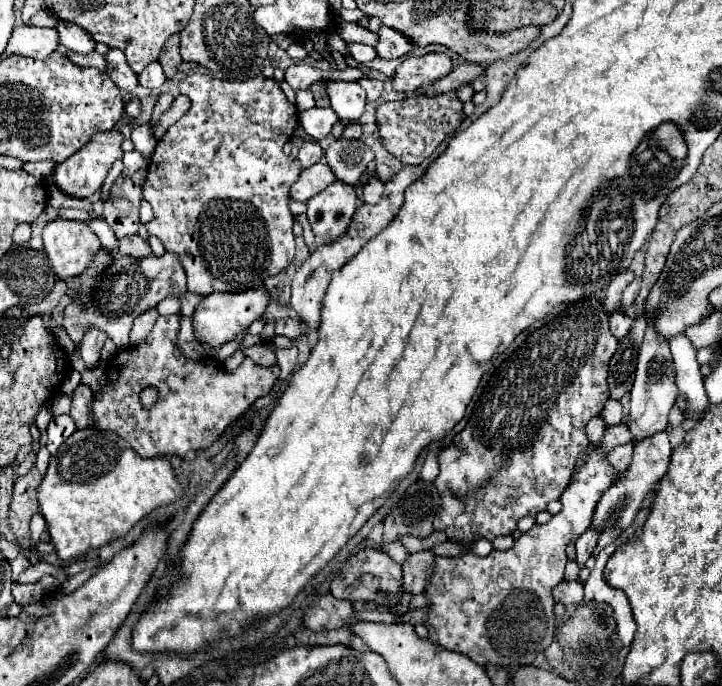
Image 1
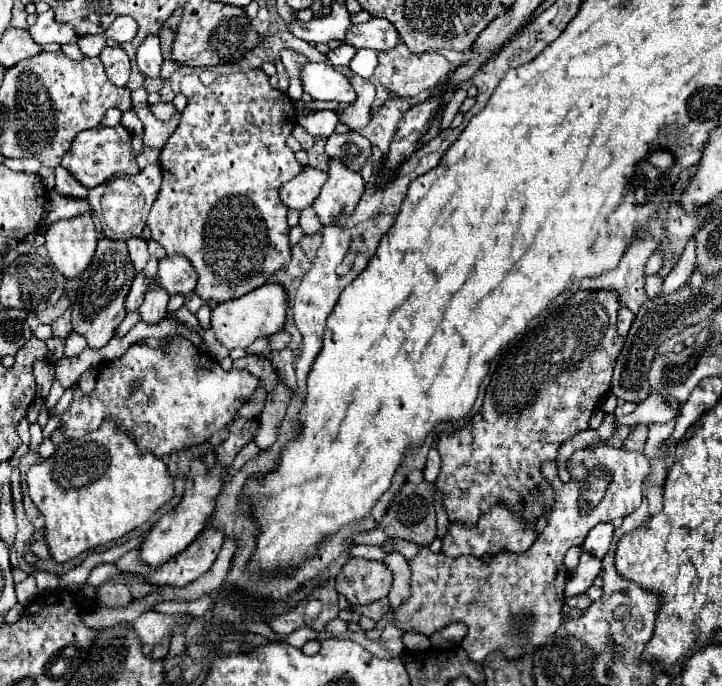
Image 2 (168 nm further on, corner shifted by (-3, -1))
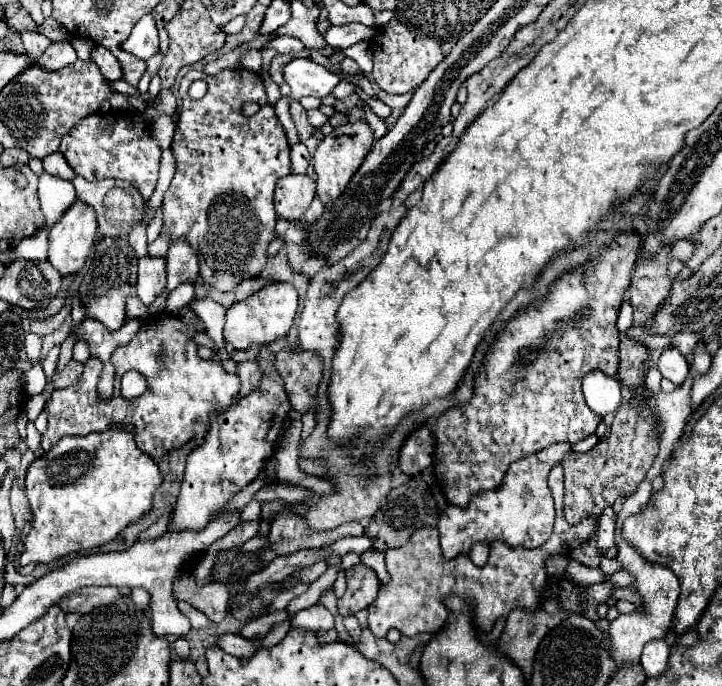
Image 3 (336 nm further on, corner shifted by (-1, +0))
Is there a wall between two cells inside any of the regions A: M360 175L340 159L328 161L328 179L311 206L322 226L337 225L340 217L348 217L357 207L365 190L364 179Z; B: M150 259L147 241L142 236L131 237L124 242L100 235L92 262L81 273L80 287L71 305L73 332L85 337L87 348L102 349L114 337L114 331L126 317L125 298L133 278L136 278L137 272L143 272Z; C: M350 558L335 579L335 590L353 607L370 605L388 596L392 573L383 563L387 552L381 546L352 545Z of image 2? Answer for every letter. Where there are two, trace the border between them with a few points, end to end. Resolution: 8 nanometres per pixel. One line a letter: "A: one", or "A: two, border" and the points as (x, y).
A: one
B: two, border (125, 242), (129, 258), (137, 271)
C: two, border (350, 558), (363, 557), (382, 562)

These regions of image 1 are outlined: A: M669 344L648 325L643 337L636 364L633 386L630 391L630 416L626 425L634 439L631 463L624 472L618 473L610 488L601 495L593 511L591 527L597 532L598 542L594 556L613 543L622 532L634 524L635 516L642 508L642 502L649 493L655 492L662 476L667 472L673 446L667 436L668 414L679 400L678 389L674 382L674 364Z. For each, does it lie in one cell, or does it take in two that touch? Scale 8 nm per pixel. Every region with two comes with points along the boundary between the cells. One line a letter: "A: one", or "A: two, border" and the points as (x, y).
A: two, border (666, 430), (655, 431), (648, 436), (640, 437), (634, 441)

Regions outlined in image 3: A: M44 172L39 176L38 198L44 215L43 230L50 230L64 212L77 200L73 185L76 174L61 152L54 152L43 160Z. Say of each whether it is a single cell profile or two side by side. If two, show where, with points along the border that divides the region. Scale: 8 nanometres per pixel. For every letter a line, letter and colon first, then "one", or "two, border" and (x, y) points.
A: two, border (44, 171), (61, 179), (72, 181)

